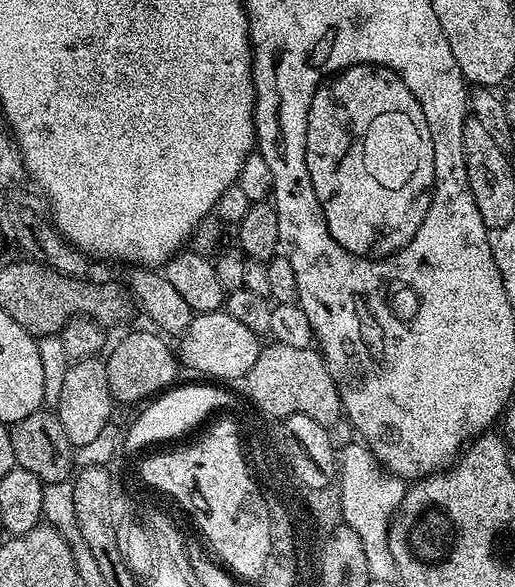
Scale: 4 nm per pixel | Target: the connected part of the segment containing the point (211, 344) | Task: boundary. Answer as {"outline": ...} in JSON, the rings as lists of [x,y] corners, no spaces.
{"outline":[[[224,311],[216,313],[200,313],[190,321],[189,328],[181,334],[182,353],[180,349],[180,361],[183,366],[195,369],[198,373],[203,373],[203,378],[216,379],[219,382],[238,381],[241,382],[252,371],[252,363],[260,355],[263,342],[259,334],[253,333],[244,327],[237,319],[232,319]]]}

